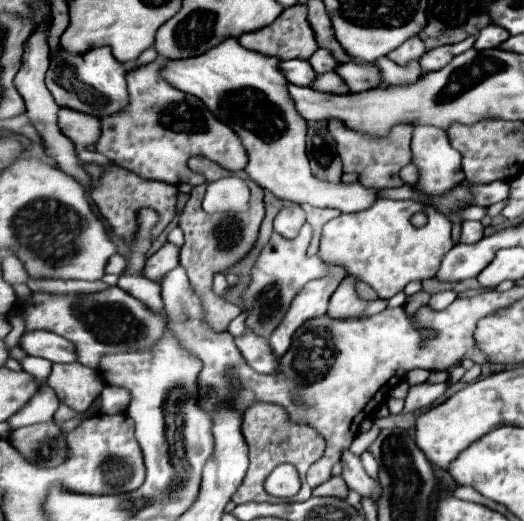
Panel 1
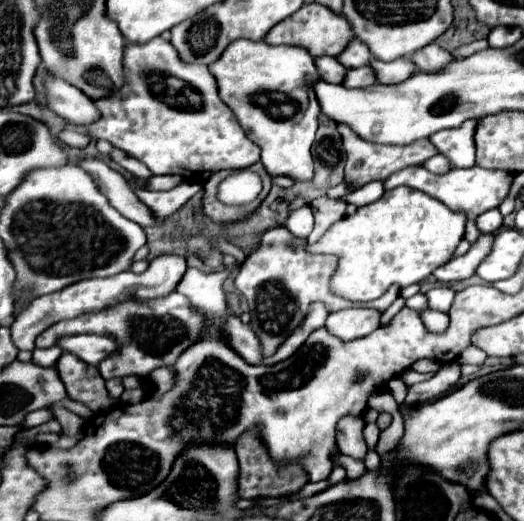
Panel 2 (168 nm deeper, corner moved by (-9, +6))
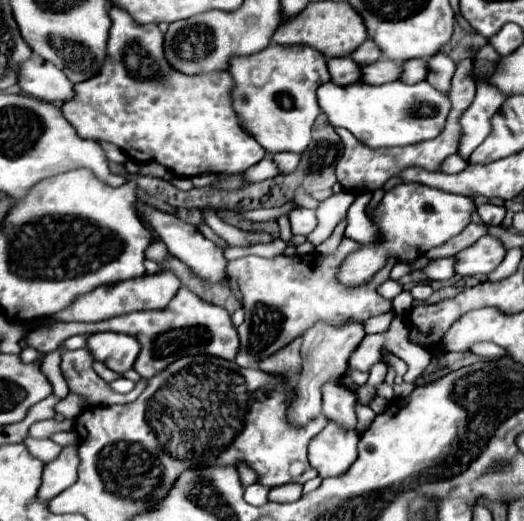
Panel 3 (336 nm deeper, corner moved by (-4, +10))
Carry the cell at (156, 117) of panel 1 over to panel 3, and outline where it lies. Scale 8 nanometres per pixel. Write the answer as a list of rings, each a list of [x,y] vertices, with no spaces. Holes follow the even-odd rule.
[[[111,6],[109,16],[113,20],[113,26],[109,30],[107,62],[103,64],[103,70],[95,78],[89,78],[87,82],[75,86],[77,96],[61,108],[63,116],[81,138],[113,142],[129,160],[137,164],[157,162],[173,174],[187,178],[205,172],[243,172],[265,158],[263,148],[251,136],[247,136],[247,132],[239,126],[237,114],[231,108],[233,80],[229,72],[213,70],[195,76],[183,74],[171,68],[167,62],[163,54],[163,34],[155,24],[141,26],[133,22],[125,10],[115,6]]]

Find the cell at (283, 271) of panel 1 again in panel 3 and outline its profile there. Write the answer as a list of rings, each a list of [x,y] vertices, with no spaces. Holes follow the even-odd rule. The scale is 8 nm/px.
[[[343,238],[339,248],[333,254],[293,254],[293,256],[275,256],[275,258],[261,258],[261,256],[243,256],[227,264],[227,278],[235,280],[241,294],[243,294],[243,310],[245,322],[237,328],[241,338],[241,348],[235,362],[243,368],[257,366],[261,358],[267,358],[275,350],[287,346],[293,338],[301,336],[309,330],[317,320],[325,320],[331,324],[343,324],[345,320],[355,318],[357,322],[365,322],[371,316],[383,314],[391,310],[391,302],[379,296],[377,288],[389,280],[389,272],[393,262],[375,274],[371,284],[359,288],[343,288],[335,280],[335,272],[343,258],[357,250],[359,244],[353,240]]]

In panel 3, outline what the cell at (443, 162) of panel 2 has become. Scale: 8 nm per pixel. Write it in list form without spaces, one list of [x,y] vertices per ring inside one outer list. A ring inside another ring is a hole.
[[[451,154],[451,156],[447,156],[447,158],[441,162],[441,170],[447,172],[447,174],[457,174],[457,172],[461,172],[465,166],[467,166],[467,162],[465,162],[463,158],[459,158],[457,154]]]

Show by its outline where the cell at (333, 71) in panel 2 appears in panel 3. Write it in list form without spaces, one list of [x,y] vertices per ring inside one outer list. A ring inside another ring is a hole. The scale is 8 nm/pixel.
[[[329,58],[327,60],[327,70],[331,74],[331,80],[341,84],[341,86],[347,86],[347,84],[353,84],[359,80],[359,74],[361,74],[361,68],[355,66],[355,62],[351,62],[351,58]]]

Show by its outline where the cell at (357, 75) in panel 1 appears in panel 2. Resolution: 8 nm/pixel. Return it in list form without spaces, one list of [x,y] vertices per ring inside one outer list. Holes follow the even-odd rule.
[[[396,58],[392,62],[372,60],[370,66],[376,70],[378,82],[382,82],[382,84],[404,82],[404,78],[410,78],[416,72],[416,64],[410,58]]]

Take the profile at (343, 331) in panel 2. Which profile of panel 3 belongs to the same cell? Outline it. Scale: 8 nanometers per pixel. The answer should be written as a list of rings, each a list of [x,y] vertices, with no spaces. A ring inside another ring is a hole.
[[[349,320],[343,326],[333,326],[327,322],[317,322],[313,328],[309,328],[303,334],[303,346],[301,346],[301,358],[303,358],[303,370],[299,380],[293,386],[293,404],[289,408],[289,420],[297,426],[307,424],[313,416],[321,414],[321,386],[329,380],[339,378],[345,372],[347,360],[351,352],[361,344],[365,336],[363,324]]]

